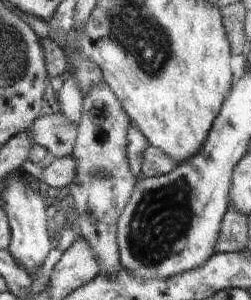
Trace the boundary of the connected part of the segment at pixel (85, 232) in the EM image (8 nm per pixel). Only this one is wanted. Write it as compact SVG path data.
M106 80L90 86L90 92L84 94L82 118L77 126L78 137L71 155L76 164L76 175L70 184L70 196L76 205L77 235L88 242L94 258L98 258L98 275L118 274L121 269L117 223L137 182L130 172L130 162L126 156L127 131L130 126L131 122L122 104Z

